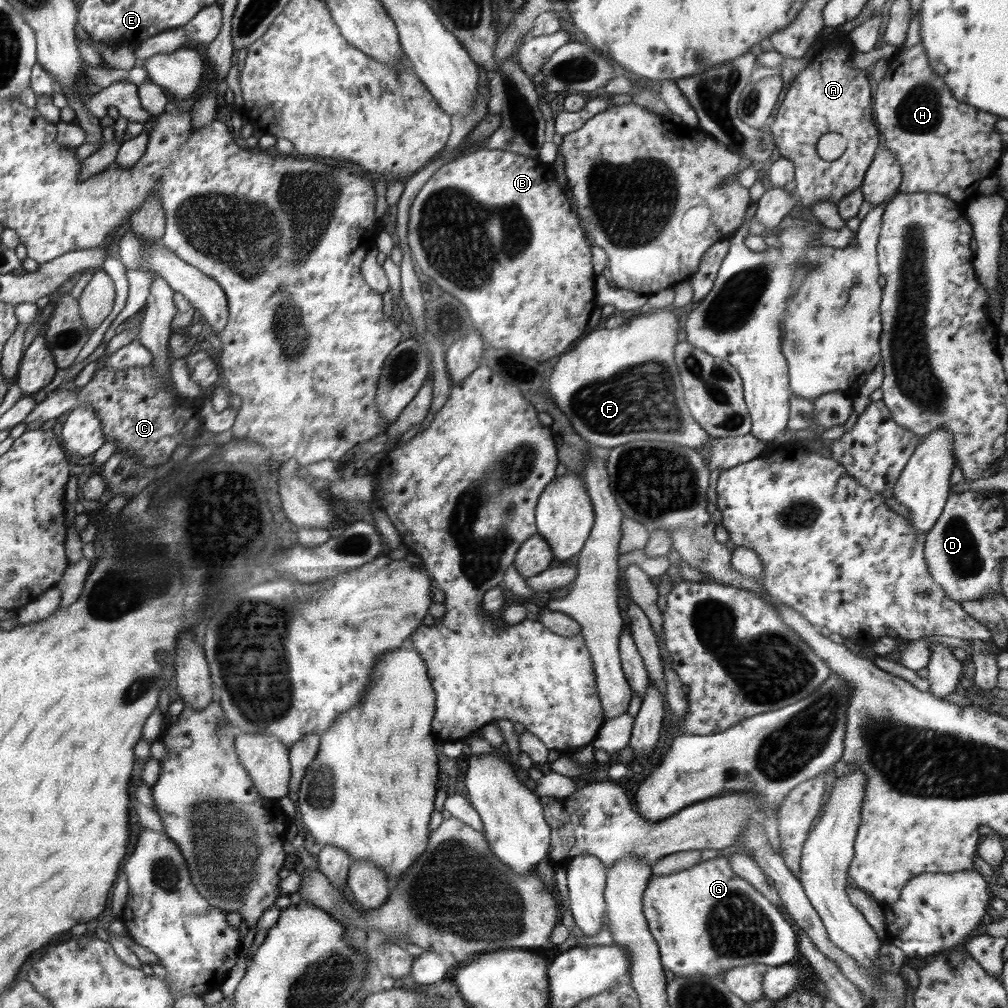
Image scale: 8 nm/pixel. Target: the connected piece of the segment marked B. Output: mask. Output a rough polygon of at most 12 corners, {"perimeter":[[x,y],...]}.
{"perimeter":[[482,148],[413,198],[419,274],[555,361],[596,308],[553,166]]}

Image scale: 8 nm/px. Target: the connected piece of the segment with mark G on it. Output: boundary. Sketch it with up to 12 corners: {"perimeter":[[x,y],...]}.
{"perimeter":[[726,856],[652,876],[643,914],[670,977],[799,958]]}

